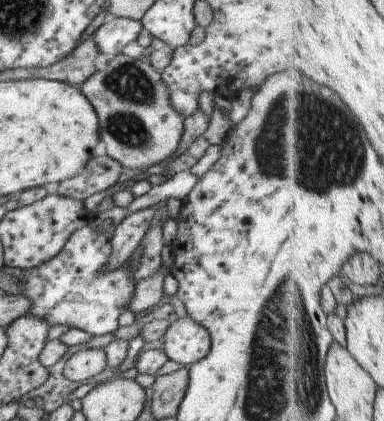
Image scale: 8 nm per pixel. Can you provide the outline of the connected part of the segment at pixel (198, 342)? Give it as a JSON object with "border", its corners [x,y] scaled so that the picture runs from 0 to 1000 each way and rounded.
{"border":[[[492,748],[443,767],[422,803],[432,846],[477,872],[536,850],[547,831],[542,789]]]}

